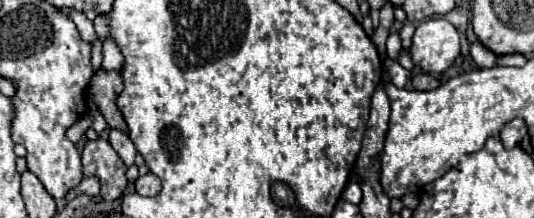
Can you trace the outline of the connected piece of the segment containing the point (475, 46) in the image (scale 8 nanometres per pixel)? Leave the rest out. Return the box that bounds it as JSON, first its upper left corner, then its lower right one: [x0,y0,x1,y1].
[471,42,497,68]

